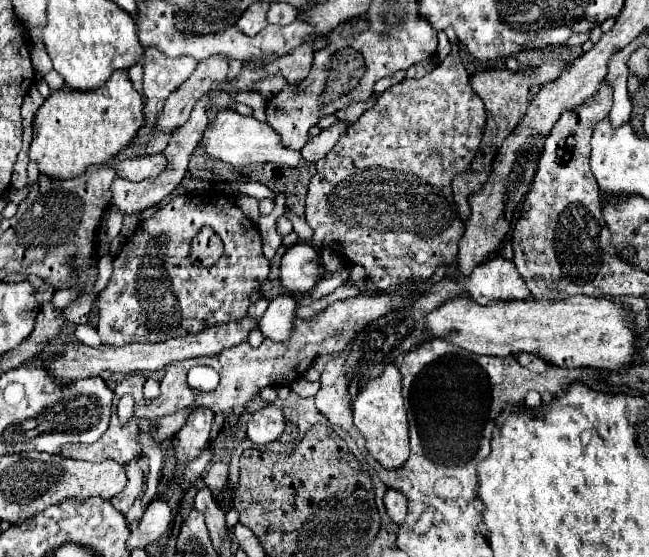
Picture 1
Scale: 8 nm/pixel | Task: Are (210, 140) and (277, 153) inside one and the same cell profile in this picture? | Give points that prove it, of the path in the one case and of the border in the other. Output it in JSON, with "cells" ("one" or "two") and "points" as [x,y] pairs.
{"cells":"one","points":[[244,148]]}

